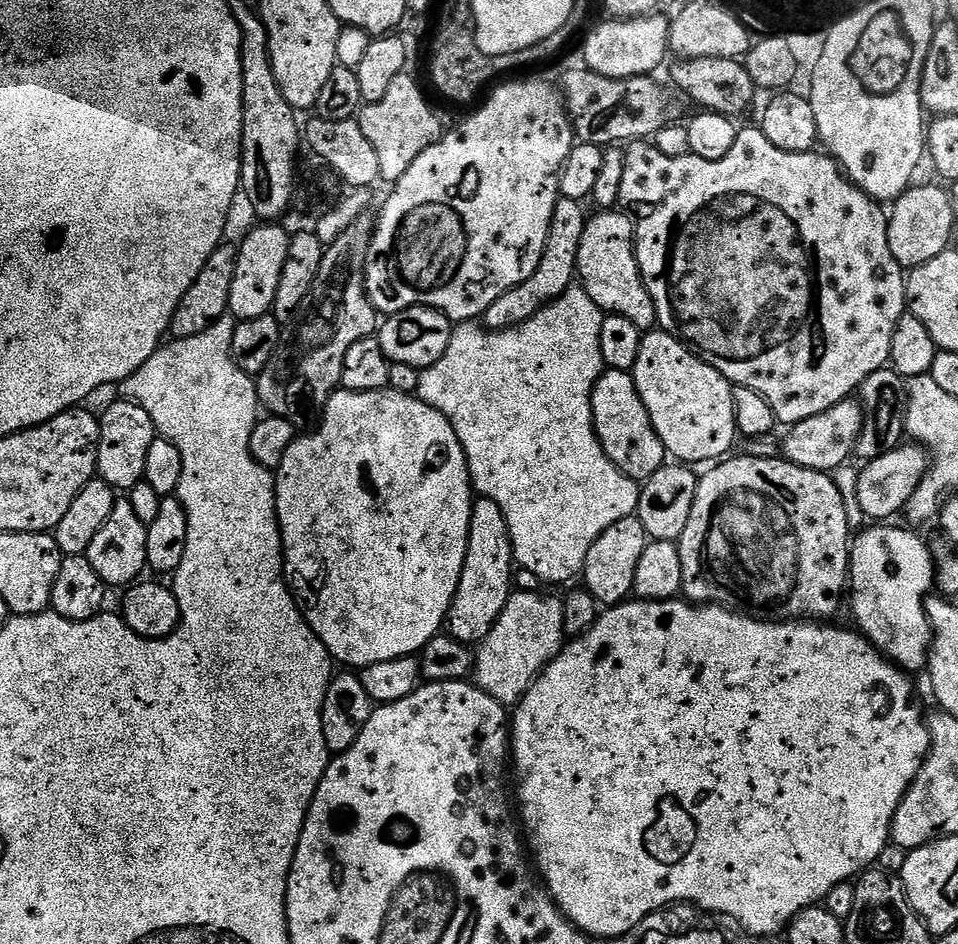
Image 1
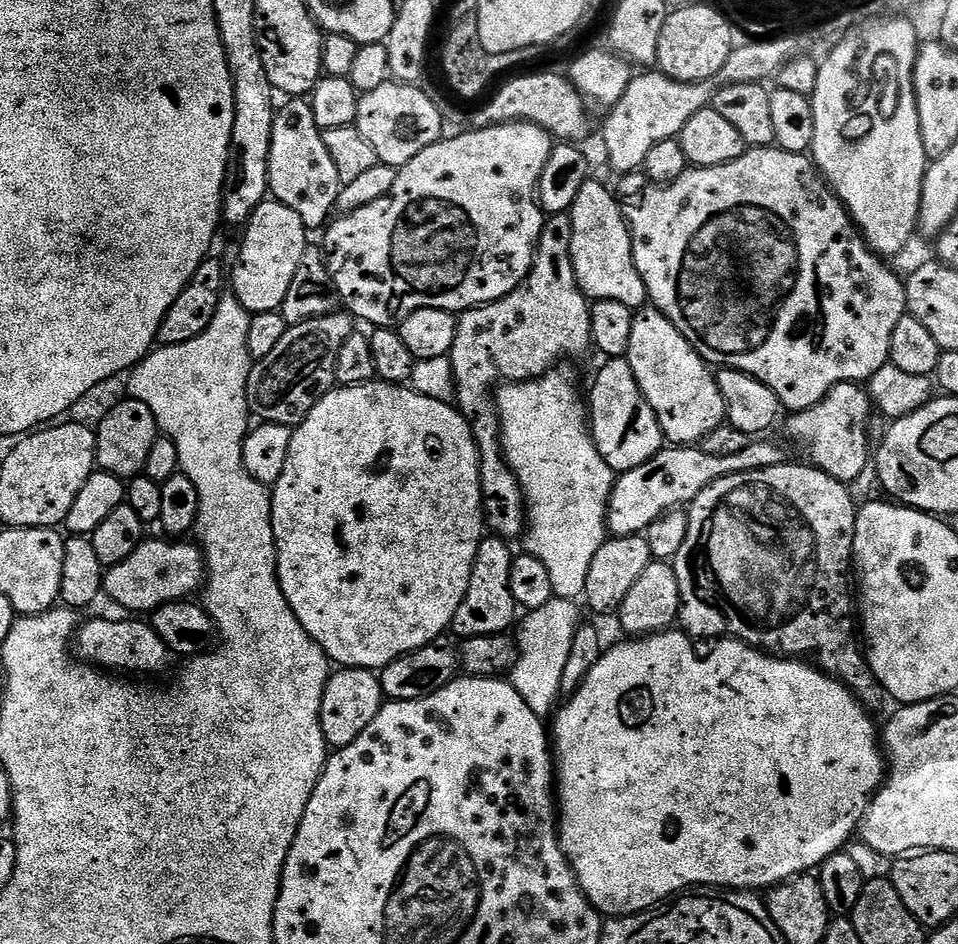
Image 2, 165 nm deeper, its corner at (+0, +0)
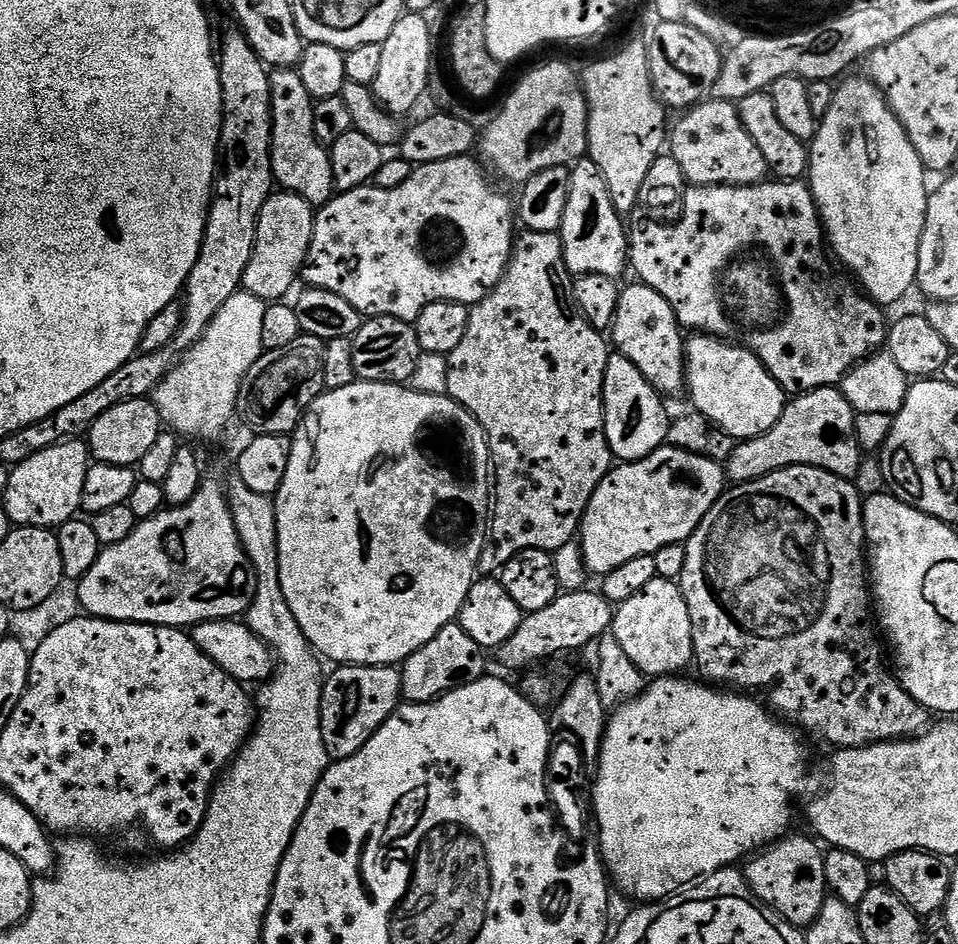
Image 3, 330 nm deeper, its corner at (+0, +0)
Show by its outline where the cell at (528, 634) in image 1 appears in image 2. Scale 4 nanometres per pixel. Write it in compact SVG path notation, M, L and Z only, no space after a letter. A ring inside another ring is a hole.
M553 598L546 602L546 606L538 606L538 610L528 612L525 620L519 621L520 633L515 633L514 636L517 654L516 664L510 673L510 682L514 690L522 694L526 706L530 706L530 710L534 710L534 714L542 718L553 715L562 696L560 687L566 662L570 659L570 642L574 642L576 629L582 623L582 617L576 607L571 600Z

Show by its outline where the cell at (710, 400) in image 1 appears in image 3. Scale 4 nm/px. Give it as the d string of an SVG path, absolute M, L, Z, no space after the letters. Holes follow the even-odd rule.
M633 282L625 287L618 298L618 314L610 329L610 340L615 351L630 358L638 370L665 397L675 392L683 393L684 383L684 346L685 333L679 318L674 314L672 304L650 286Z

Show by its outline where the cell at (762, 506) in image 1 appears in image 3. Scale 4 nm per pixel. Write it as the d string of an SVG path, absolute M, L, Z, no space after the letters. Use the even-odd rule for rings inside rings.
M794 466L772 472L749 484L729 487L720 495L718 502L714 502L710 514L702 518L698 530L694 530L694 534L686 542L686 566L678 583L686 598L686 606L690 610L694 664L695 667L700 667L700 672L704 675L701 677L705 681L716 686L727 686L732 690L768 688L772 684L772 693L769 694L767 703L781 717L787 718L805 733L813 732L814 735L821 736L826 743L836 744L837 749L862 748L865 744L903 740L919 736L929 727L928 709L923 708L914 698L910 698L910 694L906 694L893 669L889 665L888 668L884 665L884 656L880 653L881 637L874 623L874 600L870 595L870 572L866 567L864 500L851 479L835 476L821 468Z

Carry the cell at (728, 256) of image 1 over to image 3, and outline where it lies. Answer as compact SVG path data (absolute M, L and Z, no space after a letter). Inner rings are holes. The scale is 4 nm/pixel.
M772 178L767 182L747 184L737 188L729 184L711 184L705 188L692 186L684 193L683 208L684 213L681 214L677 224L659 224L656 220L636 220L630 224L627 234L631 271L634 270L640 275L637 276L639 283L658 290L658 294L662 294L662 298L666 298L666 302L672 304L674 314L685 329L692 328L688 330L696 334L717 336L719 340L735 342L742 348L750 349L788 394L812 392L815 388L830 388L839 385L845 374L855 364L867 360L877 350L885 347L889 329L886 320L884 324L885 309L876 301L868 299L867 295L830 259L830 252L826 247L824 224L820 220L820 211L816 208L816 199L812 196L812 189L807 183L800 180Z

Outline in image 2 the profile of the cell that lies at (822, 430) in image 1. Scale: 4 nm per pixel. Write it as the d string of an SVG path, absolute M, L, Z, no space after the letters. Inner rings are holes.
M756 438L746 450L739 451L730 457L716 457L708 454L700 446L665 446L650 462L638 466L629 472L621 472L616 477L616 485L612 487L612 497L608 503L608 531L612 536L634 536L647 532L648 527L658 518L662 518L668 512L675 512L691 505L696 495L706 486L710 486L715 480L723 476L732 476L736 472L757 472L763 468L773 468L785 463L789 459L788 452L780 444L775 444L768 438Z

